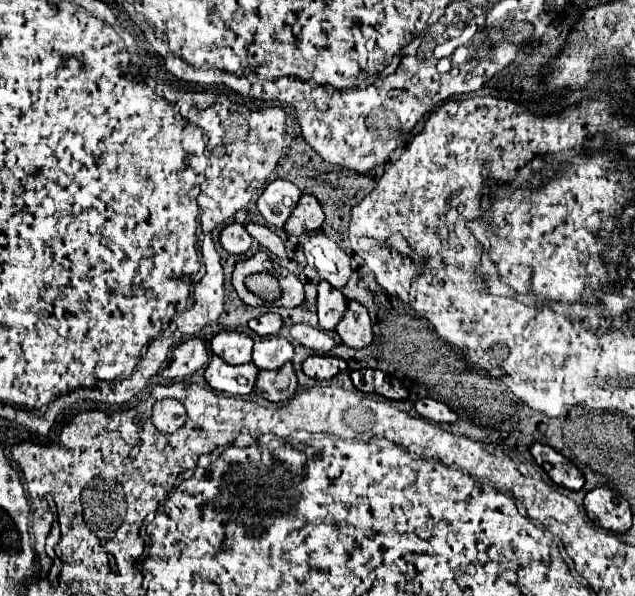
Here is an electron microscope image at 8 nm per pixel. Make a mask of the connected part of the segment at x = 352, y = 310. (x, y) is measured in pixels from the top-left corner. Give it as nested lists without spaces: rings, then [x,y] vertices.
[[[355,300],[347,302],[345,316],[337,324],[335,332],[343,340],[343,344],[351,348],[365,348],[373,340],[373,330],[371,330],[371,320],[367,314],[367,308]]]

